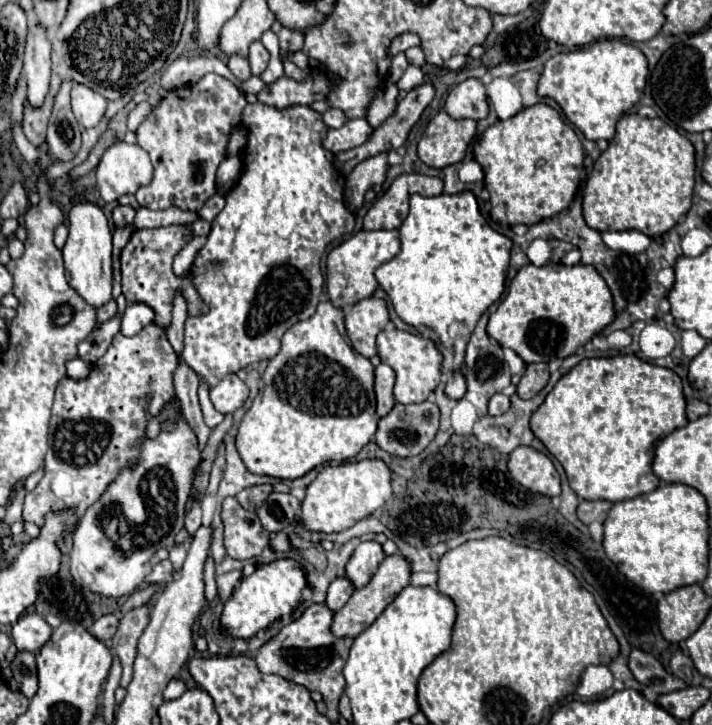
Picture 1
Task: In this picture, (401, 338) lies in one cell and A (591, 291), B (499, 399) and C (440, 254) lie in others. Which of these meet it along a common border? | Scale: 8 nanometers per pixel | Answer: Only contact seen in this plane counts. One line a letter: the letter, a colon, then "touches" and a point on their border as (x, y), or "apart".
A: apart
B: apart
C: touches (435, 347)

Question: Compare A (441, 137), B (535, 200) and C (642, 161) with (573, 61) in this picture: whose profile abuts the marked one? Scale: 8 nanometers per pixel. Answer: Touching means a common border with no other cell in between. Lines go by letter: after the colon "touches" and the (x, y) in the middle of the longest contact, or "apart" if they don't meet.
A: apart
B: touches (569, 122)
C: touches (616, 124)

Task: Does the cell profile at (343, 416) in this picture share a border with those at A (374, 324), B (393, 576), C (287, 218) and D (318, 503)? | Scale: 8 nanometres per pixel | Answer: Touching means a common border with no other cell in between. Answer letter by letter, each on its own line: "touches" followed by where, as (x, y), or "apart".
A: touches (355, 349)
B: apart
C: touches (291, 327)
D: touches (339, 462)

